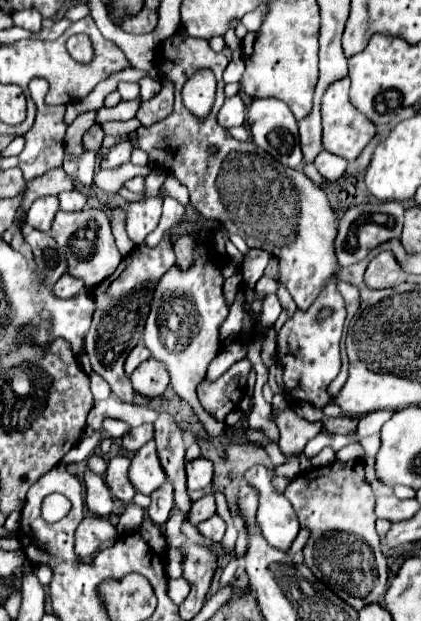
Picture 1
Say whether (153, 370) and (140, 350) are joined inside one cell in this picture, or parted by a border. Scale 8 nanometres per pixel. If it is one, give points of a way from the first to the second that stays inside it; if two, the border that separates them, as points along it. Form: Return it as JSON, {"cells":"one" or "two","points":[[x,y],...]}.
{"cells":"two","points":[[129,376],[131,376],[131,373],[133,373],[133,371],[140,364],[142,364],[143,361],[150,359],[152,356]]}

